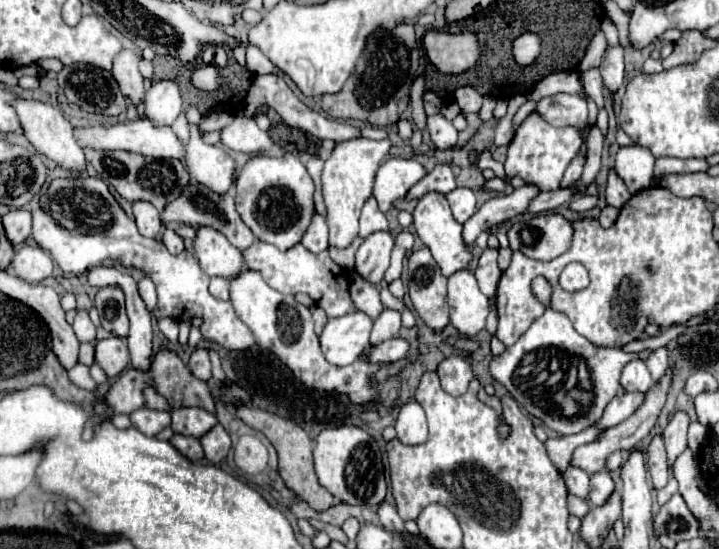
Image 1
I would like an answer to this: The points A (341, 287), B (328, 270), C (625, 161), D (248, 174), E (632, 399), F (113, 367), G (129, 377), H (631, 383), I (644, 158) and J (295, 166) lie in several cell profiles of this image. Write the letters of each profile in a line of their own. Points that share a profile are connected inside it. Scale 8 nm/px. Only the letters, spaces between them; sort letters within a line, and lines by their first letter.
A B
C I
D J
E
F
G
H

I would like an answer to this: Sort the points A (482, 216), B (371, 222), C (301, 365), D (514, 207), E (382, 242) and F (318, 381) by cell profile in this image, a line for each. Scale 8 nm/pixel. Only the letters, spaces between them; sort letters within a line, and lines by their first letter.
A D
B
C F
E

